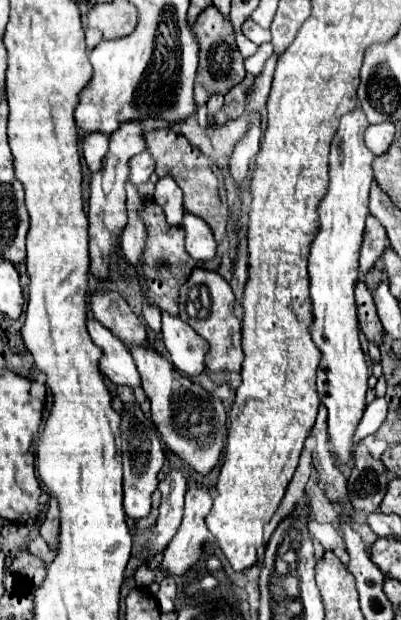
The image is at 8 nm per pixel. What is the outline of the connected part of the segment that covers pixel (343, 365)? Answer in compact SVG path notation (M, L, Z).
M360 108L340 118L338 132L330 150L330 184L318 204L320 232L314 236L308 258L312 324L310 334L322 352L318 366L318 394L328 408L328 436L338 466L352 460L354 432L366 408L368 366L358 340L358 318L354 304L354 284L358 280L358 252L362 244L364 220L368 216L368 192L374 182L374 154L366 148L362 136L368 128L366 114Z

